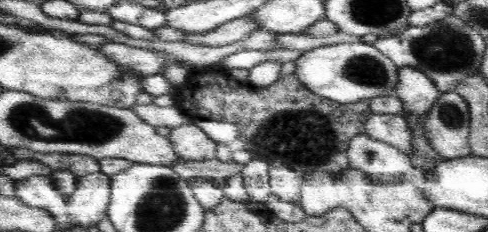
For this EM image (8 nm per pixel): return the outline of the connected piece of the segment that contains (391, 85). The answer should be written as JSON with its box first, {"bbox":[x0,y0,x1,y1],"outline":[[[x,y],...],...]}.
{"bbox":[293,42,400,104],"outline":[[[357,42],[356,44],[333,44],[320,46],[314,50],[305,51],[296,60],[296,70],[293,74],[311,92],[331,98],[342,104],[360,102],[375,96],[392,95],[399,81],[400,68],[375,45]]]}

